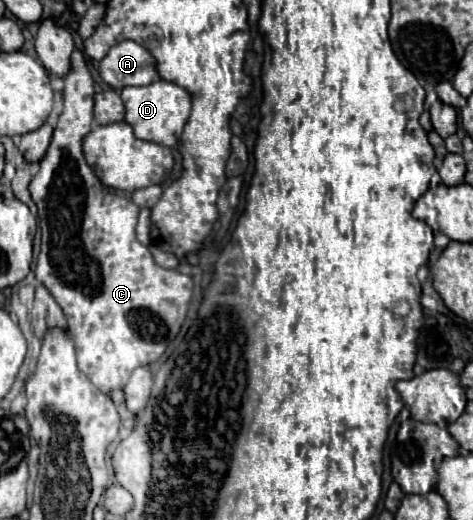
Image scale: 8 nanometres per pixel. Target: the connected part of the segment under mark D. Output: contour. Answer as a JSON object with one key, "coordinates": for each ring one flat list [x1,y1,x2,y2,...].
{"coordinates":[[157,79,145,87,125,87,121,91,121,99,127,109,125,121,133,127,135,137,143,141,155,141,157,145,167,145,167,147,177,145,183,125,191,111,191,95,183,87]]}

